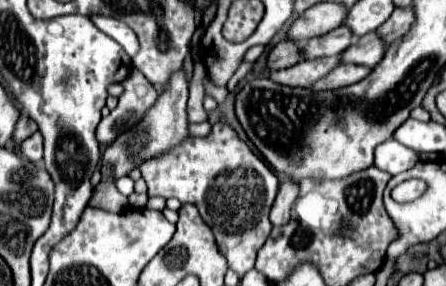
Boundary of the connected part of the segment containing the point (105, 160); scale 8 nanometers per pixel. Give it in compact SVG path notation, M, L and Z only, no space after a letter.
M178 70L172 74L168 88L158 96L156 104L148 110L146 118L126 134L120 134L114 144L102 154L102 182L98 188L94 188L90 206L104 208L110 212L120 212L126 206L126 198L116 190L114 182L120 176L126 176L132 168L138 168L142 162L166 152L172 146L178 146L184 138L188 138L188 116L186 116L186 100L188 100L188 82L184 78L184 70Z

